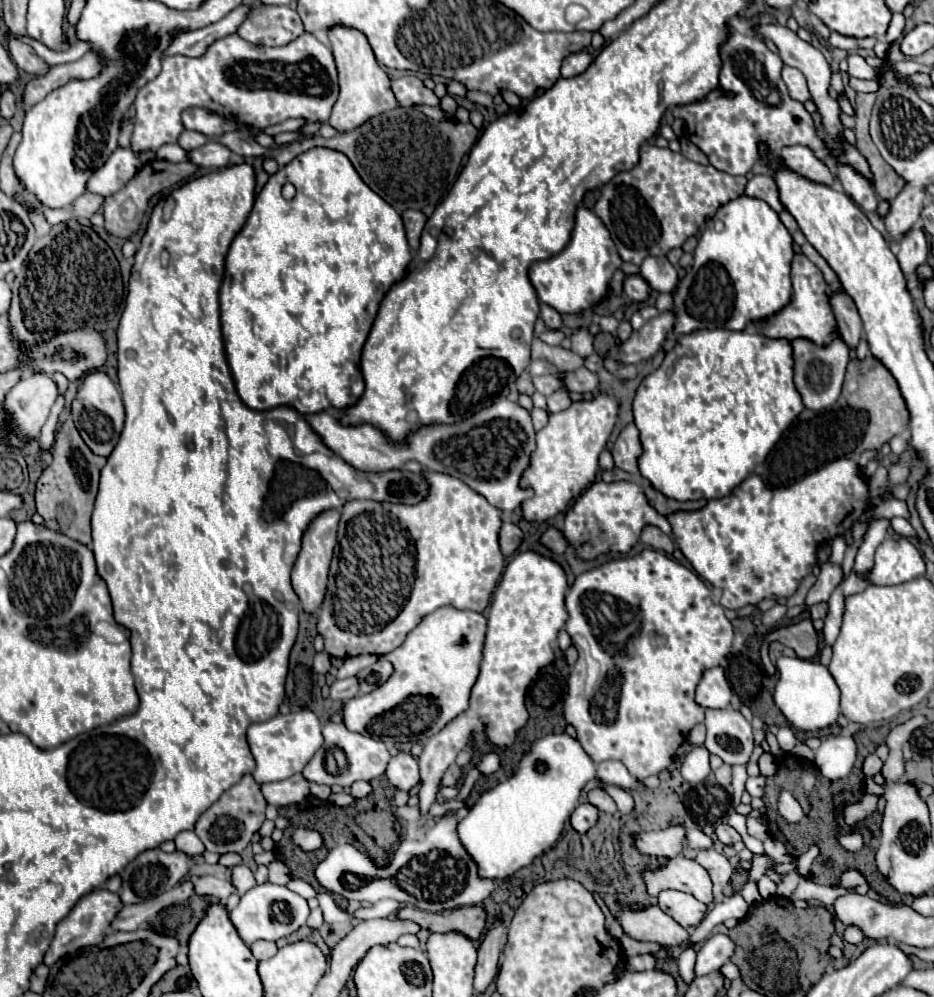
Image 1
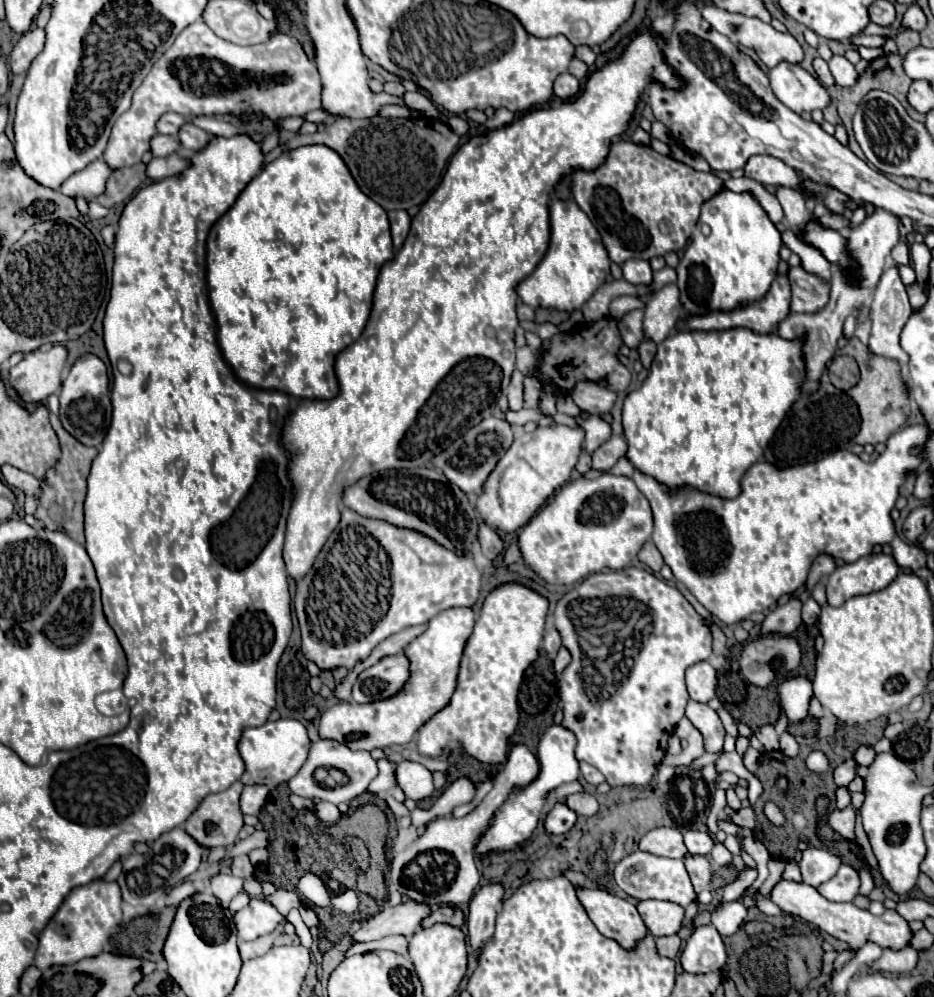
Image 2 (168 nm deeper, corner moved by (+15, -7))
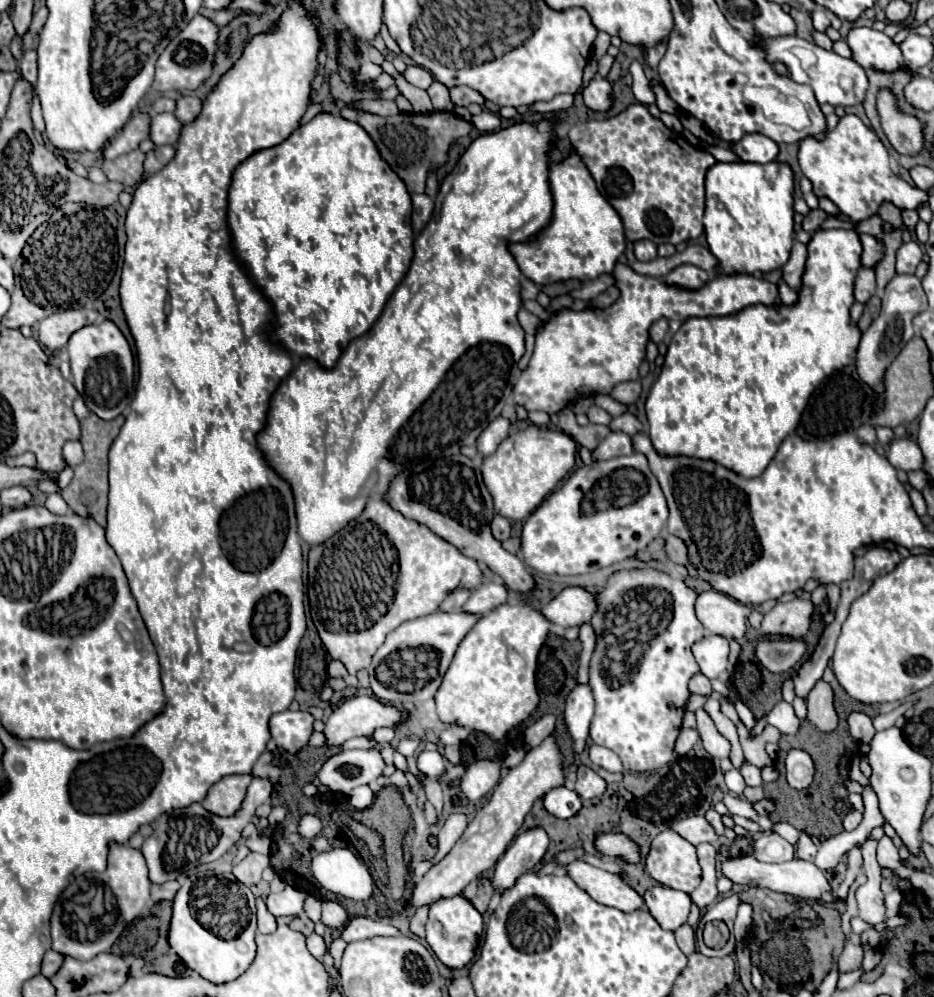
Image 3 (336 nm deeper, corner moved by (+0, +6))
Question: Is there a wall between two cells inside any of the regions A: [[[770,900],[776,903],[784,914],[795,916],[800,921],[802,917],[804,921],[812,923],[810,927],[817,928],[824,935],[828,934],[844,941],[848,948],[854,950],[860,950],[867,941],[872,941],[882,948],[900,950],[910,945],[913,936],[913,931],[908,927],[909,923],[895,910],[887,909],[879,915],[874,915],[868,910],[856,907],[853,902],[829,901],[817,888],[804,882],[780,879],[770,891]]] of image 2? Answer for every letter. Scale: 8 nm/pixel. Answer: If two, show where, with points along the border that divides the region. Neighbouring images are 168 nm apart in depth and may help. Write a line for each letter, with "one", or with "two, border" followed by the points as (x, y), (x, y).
A: one

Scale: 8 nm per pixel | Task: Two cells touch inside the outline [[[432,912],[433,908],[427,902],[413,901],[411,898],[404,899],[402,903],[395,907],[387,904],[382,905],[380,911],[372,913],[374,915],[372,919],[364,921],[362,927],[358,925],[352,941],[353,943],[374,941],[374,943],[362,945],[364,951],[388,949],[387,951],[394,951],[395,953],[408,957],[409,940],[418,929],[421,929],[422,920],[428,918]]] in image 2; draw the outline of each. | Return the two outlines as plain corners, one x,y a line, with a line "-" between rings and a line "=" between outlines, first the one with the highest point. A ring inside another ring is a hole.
411,898
404,899
395,907
382,905
380,911
372,913
372,919
364,921
362,927
358,925
352,941
376,941
389,935
403,935
410,940
421,929
422,920
432,912
433,908
427,902
413,901
=
389,935
389,937
383,937
374,941
374,943
366,943
362,945
364,951
372,951
372,949
388,949
387,951
394,951
400,955
409,956
408,951
409,939
403,937
403,935

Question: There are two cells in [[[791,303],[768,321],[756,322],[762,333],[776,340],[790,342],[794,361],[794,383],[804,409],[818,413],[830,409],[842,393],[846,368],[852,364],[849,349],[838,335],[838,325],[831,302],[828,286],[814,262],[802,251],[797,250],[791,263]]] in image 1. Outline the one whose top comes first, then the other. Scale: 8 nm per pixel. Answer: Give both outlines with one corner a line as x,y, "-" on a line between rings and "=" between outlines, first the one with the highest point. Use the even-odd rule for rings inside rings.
797,250
791,263
790,277
792,280
791,303
770,320
756,322
756,326
771,339
793,343
796,338
803,338
816,346
829,346
831,341
834,341
839,335
823,272
805,254
802,254
802,251
=
840,336
827,347
816,346
803,338
796,338
792,346
794,361
794,383
803,403
804,409
818,413
830,409
842,393
842,385
846,376
846,368
852,364
849,349

